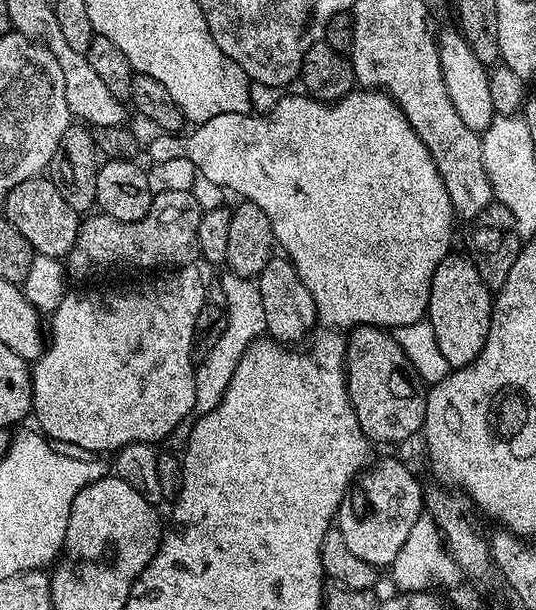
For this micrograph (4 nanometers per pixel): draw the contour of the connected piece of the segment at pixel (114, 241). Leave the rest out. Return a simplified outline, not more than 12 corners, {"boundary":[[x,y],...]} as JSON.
{"boundary":[[158,191],[133,223],[92,213],[69,276],[107,267],[188,265],[202,208]]}

